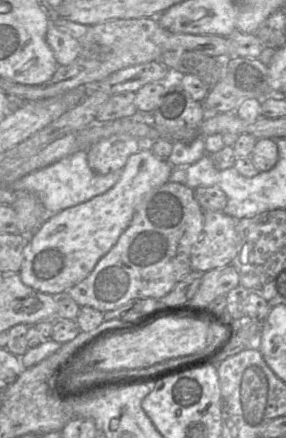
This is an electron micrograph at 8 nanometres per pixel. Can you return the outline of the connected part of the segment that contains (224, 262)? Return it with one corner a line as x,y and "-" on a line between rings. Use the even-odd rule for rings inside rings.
204,211
203,232
192,248
191,268
196,272
207,272
230,265
238,252
237,220
223,211

